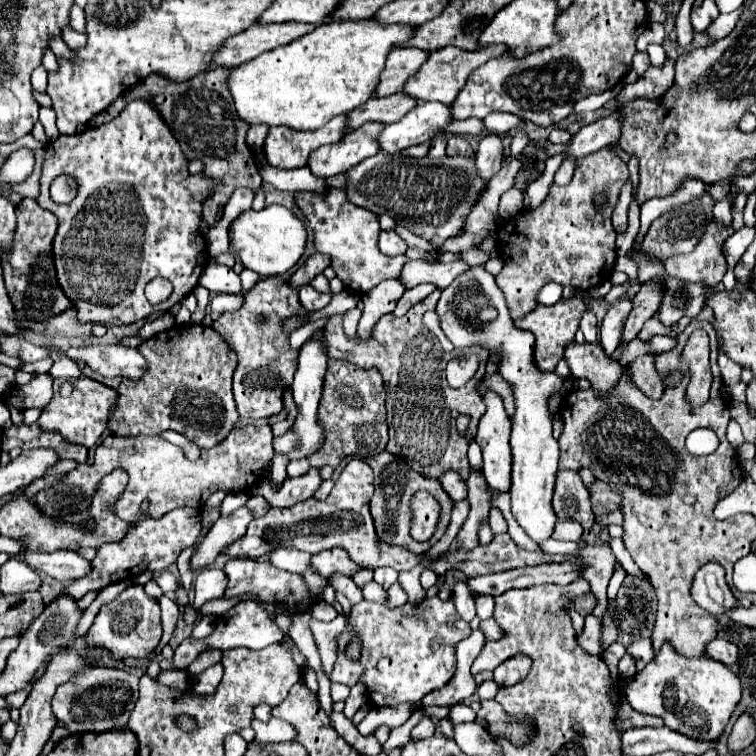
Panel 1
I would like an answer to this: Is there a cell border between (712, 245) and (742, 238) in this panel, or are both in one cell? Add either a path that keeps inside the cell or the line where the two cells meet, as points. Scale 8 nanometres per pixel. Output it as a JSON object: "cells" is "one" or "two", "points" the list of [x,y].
{"cells":"two","points":[[722,282],[722,279],[724,278],[724,275],[727,272],[727,262],[725,256],[723,255],[722,247],[724,242],[735,232]]}

